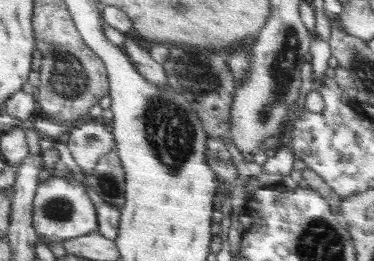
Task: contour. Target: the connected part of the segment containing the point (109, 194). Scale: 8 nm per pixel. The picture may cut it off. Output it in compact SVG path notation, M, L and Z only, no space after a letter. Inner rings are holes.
M113 149L87 175L88 185L105 203L121 208L126 203L126 176L121 157Z

